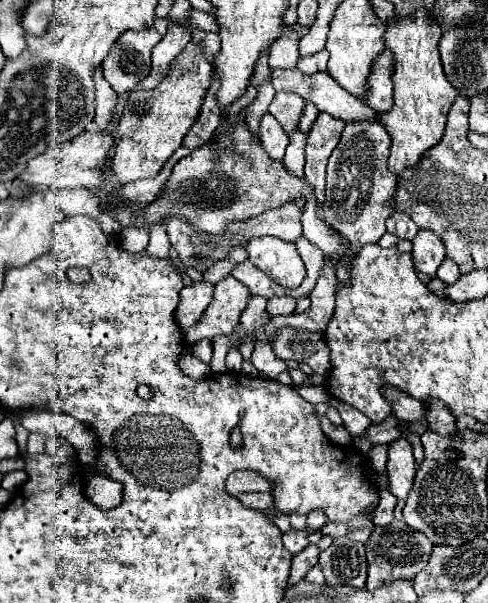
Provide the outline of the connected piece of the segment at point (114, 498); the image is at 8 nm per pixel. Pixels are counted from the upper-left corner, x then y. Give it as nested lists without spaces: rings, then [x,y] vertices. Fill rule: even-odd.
[[[89,477],[85,495],[99,509],[113,509],[123,499],[123,485],[109,477]]]

